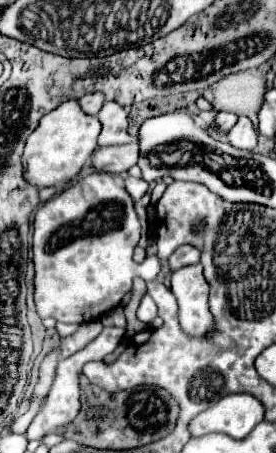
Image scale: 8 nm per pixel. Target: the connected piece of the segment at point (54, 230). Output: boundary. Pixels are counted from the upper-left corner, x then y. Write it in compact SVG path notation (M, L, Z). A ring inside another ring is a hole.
M93 172L83 176L79 182L63 190L61 194L47 200L33 220L33 266L35 266L35 306L39 318L55 318L67 324L85 324L103 318L107 310L121 304L121 298L131 290L133 278L140 277L145 282L157 280L161 272L161 260L157 256L147 256L143 264L133 262L133 248L139 242L141 226L133 210L133 200L127 196L123 182L113 174Z

